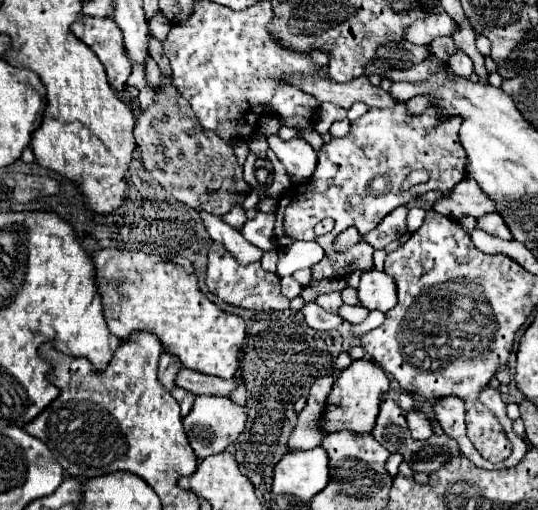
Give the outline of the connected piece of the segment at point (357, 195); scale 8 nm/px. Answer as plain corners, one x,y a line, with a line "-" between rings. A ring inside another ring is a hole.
400,103
388,109
370,109
364,117
350,125
346,137
332,137
328,143
322,145
322,149
318,151
316,169
308,181
290,185
290,189
282,193
276,209
276,243
278,247
286,247
296,239
316,241
324,247
324,253
330,253
330,249
334,249
334,253
342,253
340,259
324,257
318,265
314,265
314,281
338,277
342,271
350,273
356,269
372,269
374,249
364,239
360,239
356,247
338,251
334,247
336,237
348,227
356,227
360,235
366,235
392,209
408,205
412,199
430,189
450,191
464,177
466,153
462,153
462,147
458,145
458,119
438,123
438,119
434,119
434,109
430,107
422,115
410,117
406,113
406,105
-
416,169
426,169
430,173
430,179
402,193
402,181
410,171
-
322,217
332,217
336,225
334,231
330,231
328,235
316,237
314,225

